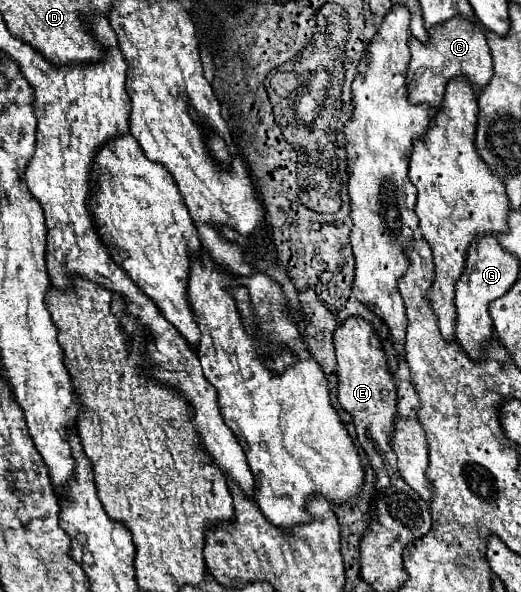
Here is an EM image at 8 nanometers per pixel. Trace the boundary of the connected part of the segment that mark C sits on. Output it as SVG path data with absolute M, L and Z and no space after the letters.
M456 17L456 27L452 25L436 25L430 29L428 45L416 41L416 37L408 39L410 45L410 67L408 67L408 97L412 103L428 103L430 107L440 109L444 99L444 87L450 79L458 75L466 75L476 89L482 89L492 77L492 57L484 37L484 27L480 23L472 23L464 17Z

